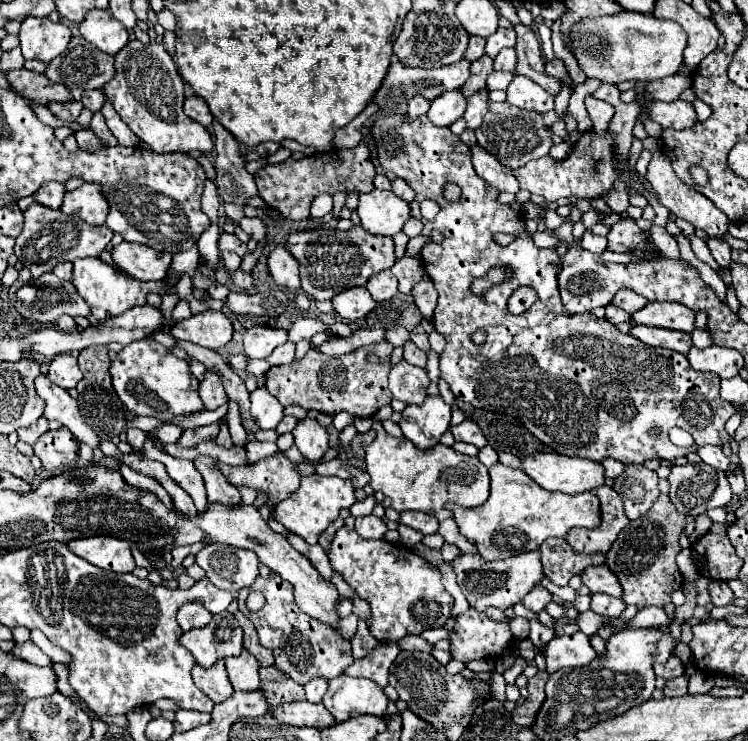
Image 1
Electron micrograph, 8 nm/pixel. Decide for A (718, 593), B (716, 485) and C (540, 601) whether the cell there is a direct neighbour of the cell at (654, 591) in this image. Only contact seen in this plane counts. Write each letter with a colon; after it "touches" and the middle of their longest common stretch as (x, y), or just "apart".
A: apart
B: touches (674, 505)
C: apart

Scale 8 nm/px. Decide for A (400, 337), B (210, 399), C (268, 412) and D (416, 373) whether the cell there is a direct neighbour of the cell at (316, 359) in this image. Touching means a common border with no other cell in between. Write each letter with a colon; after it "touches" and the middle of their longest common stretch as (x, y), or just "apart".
A: touches (389, 342)
B: apart
C: touches (273, 396)
D: touches (387, 384)

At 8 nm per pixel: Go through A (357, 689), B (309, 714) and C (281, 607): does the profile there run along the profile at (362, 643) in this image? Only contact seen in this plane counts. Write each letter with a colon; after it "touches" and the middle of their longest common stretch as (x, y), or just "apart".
A: apart
B: apart
C: touches (351, 650)

